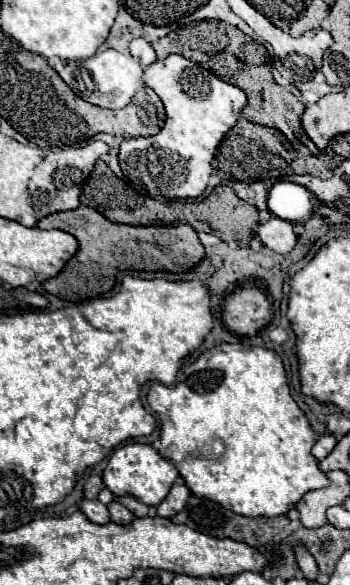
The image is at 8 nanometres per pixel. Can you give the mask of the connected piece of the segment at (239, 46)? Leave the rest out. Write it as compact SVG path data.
M213 19L197 21L194 25L192 23L161 37L159 41L153 43L153 49L157 51L159 59L165 59L171 53L179 53L195 61L203 69L209 69L223 81L243 89L249 103L241 111L241 115L251 123L273 127L277 129L277 133L283 133L289 145L293 145L293 149L299 153L299 157L309 155L309 165L311 165L311 155L315 157L323 155L301 127L301 115L305 111L305 103L299 99L299 95L295 95L293 87L283 87L273 81L271 67L267 63L267 49L261 43L255 43L249 35L245 35L237 27L227 25L223 21L213 21Z

